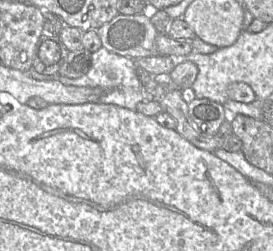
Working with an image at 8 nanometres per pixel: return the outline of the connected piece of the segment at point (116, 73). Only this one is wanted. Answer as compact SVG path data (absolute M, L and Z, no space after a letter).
M103 46L92 53L92 65L89 71L82 77L77 79L62 77L60 81L67 86L77 86L77 87L100 87L105 92L101 96L99 102L102 104L114 104L124 108L131 108L133 110L137 109L137 105L146 100L152 100L148 98L148 91L140 82L136 74L136 64L135 61L126 56L122 56L113 52L108 51Z

